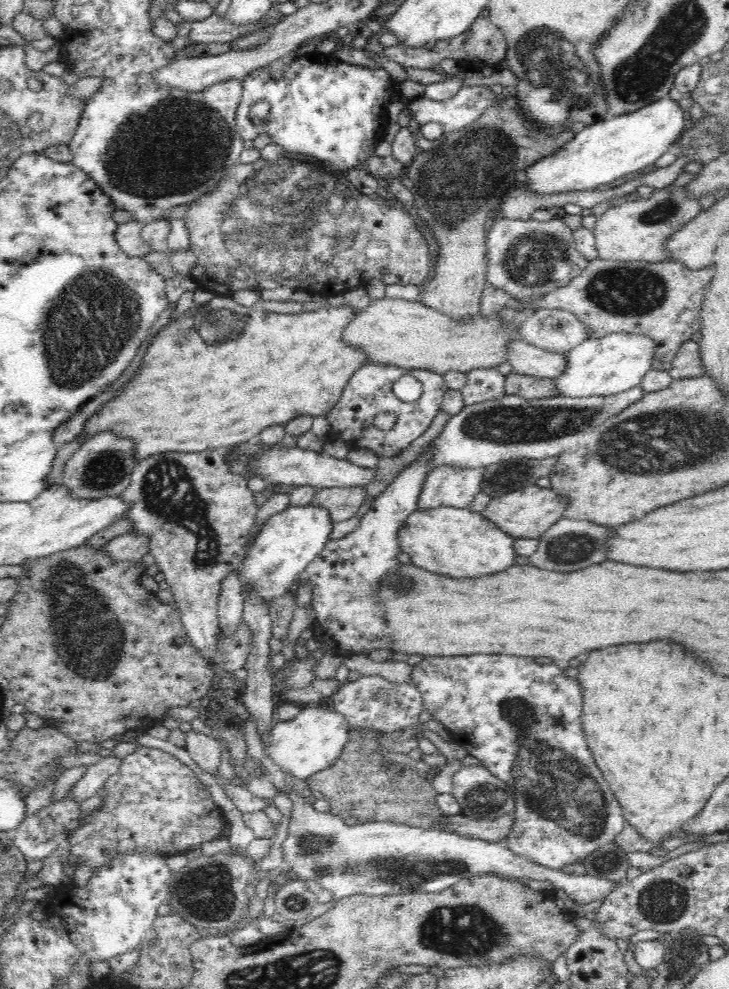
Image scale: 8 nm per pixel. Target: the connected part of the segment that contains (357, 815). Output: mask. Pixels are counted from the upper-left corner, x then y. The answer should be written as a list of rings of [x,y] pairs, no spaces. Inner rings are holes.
[[[352,730],[341,755],[334,764],[322,772],[305,779],[308,792],[320,791],[323,799],[330,803],[331,814],[342,818],[348,826],[372,822],[405,823],[407,826],[424,829],[442,830],[446,814],[436,807],[438,793],[432,788],[432,782],[423,774],[405,764],[387,761],[378,743],[382,735],[379,730]],[[394,767],[394,771],[389,768]]]

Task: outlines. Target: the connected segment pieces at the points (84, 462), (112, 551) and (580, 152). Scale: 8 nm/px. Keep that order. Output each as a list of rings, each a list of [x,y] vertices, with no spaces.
[[[112,432],[99,433],[96,437],[84,441],[79,449],[65,463],[62,485],[69,488],[74,498],[104,498],[119,495],[131,481],[138,462],[132,456],[132,442],[120,440]]]
[[[137,532],[124,533],[102,545],[112,560],[141,560],[148,552],[150,538]]]
[[[665,97],[636,112],[606,116],[584,127],[561,149],[527,166],[527,183],[525,186],[519,183],[517,187],[525,187],[537,194],[603,189],[624,174],[654,164],[668,152],[675,140],[680,138],[683,128],[690,123],[687,112],[678,107],[677,101]]]

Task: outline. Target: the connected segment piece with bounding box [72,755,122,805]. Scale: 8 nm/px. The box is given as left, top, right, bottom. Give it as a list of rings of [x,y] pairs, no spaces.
[[[110,755],[102,757],[96,764],[88,766],[86,774],[73,785],[72,799],[81,805],[88,798],[96,796],[100,789],[105,788],[105,783],[110,779],[110,776],[119,772],[121,762],[121,758]]]

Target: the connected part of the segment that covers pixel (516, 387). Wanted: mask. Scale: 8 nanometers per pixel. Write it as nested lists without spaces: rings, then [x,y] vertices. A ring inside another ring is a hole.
[[[516,372],[505,377],[505,394],[521,396],[526,400],[562,395],[557,394],[555,379],[539,379]]]

